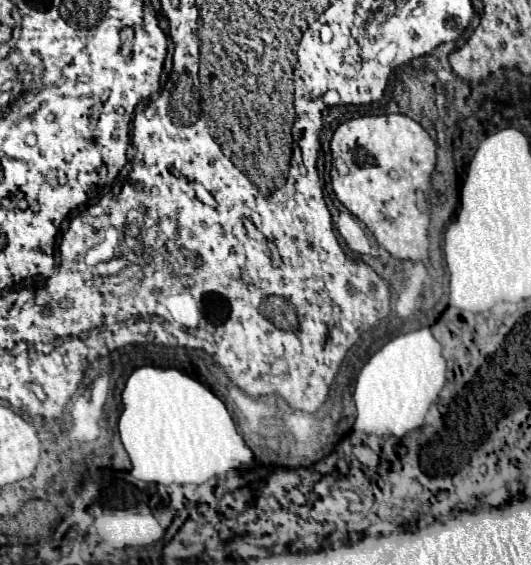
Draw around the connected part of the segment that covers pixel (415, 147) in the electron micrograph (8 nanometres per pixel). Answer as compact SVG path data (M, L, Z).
M402 113L390 115L366 115L356 117L342 123L332 135L332 157L342 159L348 165L348 173L340 175L338 171L330 171L332 189L338 201L356 215L376 237L378 245L382 245L390 255L398 259L412 259L428 263L428 203L424 193L430 185L430 173L436 165L436 143L422 129L420 123Z

